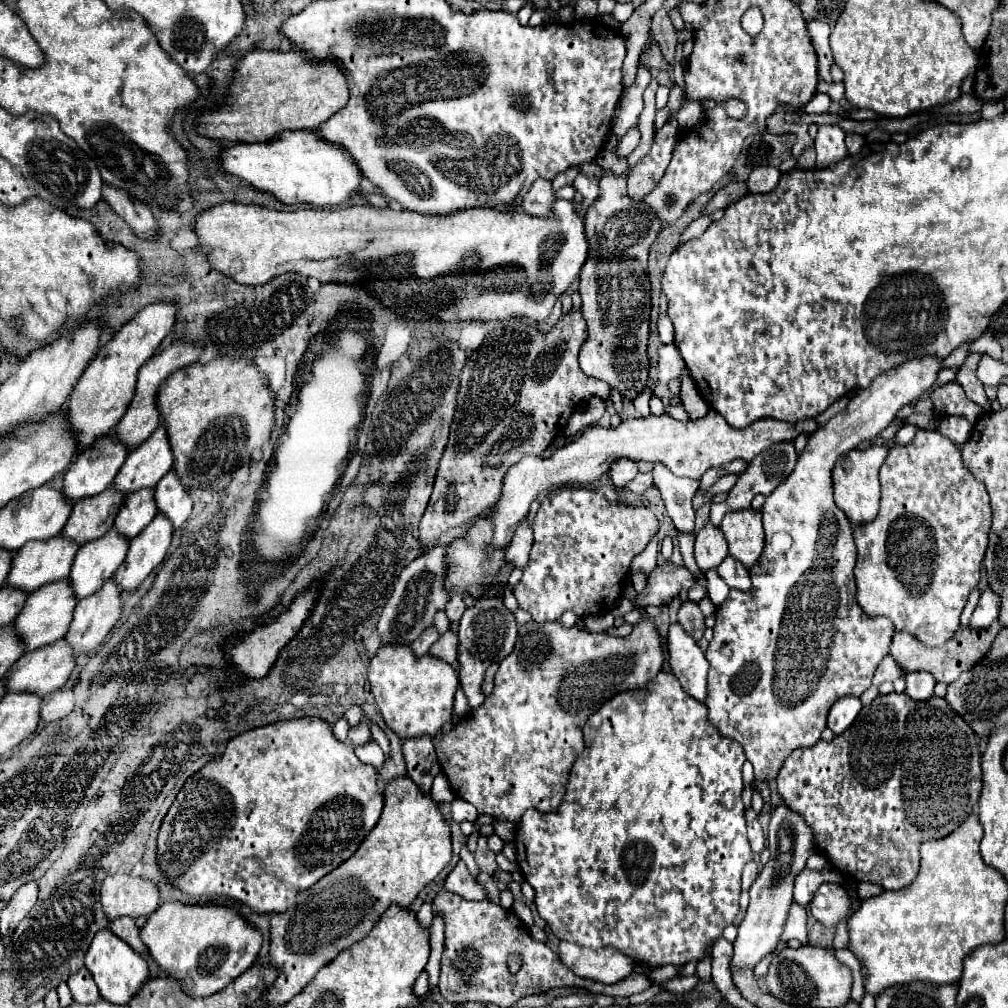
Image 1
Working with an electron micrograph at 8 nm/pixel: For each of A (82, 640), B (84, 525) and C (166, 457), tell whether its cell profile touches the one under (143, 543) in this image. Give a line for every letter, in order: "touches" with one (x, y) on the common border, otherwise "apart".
A: touches (117, 584)
B: apart
C: apart

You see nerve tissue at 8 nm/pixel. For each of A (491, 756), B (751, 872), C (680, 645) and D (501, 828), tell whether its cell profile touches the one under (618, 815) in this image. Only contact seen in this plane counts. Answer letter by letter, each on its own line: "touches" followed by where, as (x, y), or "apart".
A: touches (584, 747)
B: touches (742, 871)
C: touches (685, 690)
D: touches (515, 833)

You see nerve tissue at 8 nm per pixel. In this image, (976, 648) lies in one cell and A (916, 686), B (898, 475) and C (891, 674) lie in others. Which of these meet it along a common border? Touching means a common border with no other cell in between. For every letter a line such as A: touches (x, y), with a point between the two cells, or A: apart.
A: touches (924, 670)
B: touches (926, 643)
C: touches (898, 662)

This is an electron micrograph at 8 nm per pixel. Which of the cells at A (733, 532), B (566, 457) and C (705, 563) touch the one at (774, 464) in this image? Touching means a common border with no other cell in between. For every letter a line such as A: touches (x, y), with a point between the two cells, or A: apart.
A: touches (732, 509)
B: touches (771, 446)
C: touches (713, 523)

